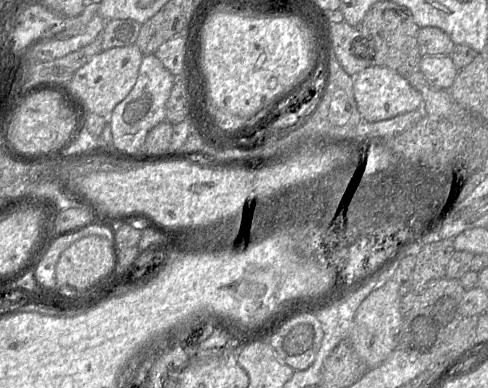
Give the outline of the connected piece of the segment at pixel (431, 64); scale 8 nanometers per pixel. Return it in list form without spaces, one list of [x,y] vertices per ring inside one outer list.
[[[450,55],[422,57],[419,71],[429,82],[443,90],[451,88],[459,72]]]

